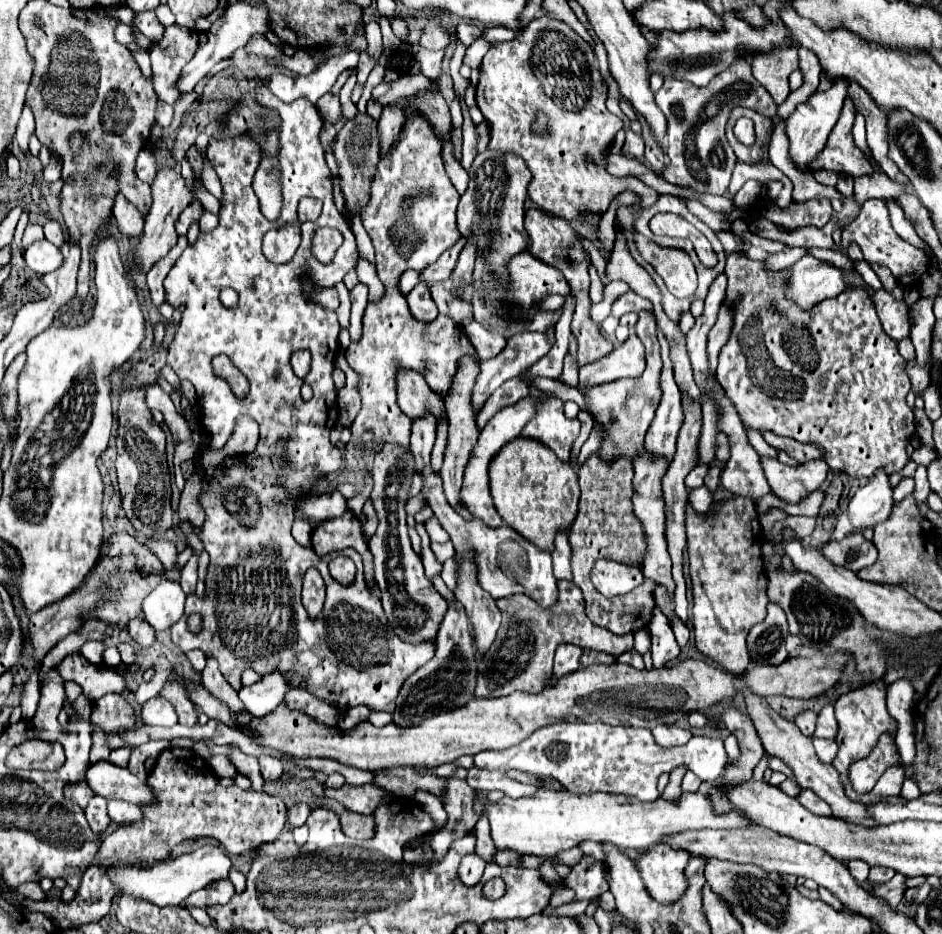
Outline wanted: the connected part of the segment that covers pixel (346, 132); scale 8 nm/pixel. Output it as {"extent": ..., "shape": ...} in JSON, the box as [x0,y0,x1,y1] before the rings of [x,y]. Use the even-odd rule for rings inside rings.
{"extent":[333,114,379,210],"shape":[[[357,114],[355,120],[347,120],[345,126],[341,128],[341,132],[337,134],[337,140],[333,144],[333,152],[339,164],[339,184],[343,188],[343,194],[347,198],[347,208],[351,210],[353,206],[357,206],[359,198],[363,198],[363,206],[369,202],[369,188],[375,176],[375,168],[379,158],[379,138],[375,134],[377,130],[377,122],[369,116],[369,114]]]}

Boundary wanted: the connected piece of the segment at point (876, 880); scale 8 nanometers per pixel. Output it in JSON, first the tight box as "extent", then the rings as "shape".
{"extent":[869,866,895,884],"shape":[[[873,866],[871,872],[869,872],[869,882],[873,882],[873,884],[885,884],[893,876],[895,876],[893,870],[887,870],[887,868],[881,868],[881,866]]]}

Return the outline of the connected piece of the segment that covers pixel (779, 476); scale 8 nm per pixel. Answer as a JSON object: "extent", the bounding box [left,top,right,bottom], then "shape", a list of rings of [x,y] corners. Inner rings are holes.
{"extent":[761,458,829,504],"shape":[[[761,458],[765,476],[769,480],[771,492],[789,504],[799,504],[811,492],[815,492],[827,478],[829,466],[825,460],[813,460],[791,467],[773,458]]]}

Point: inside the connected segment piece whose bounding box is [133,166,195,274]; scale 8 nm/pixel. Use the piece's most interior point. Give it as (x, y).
(170, 195)

